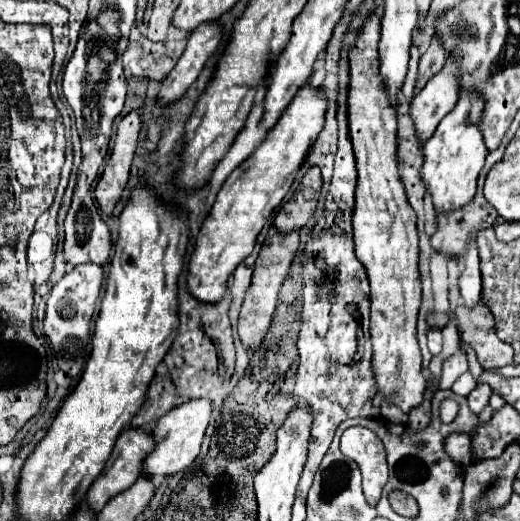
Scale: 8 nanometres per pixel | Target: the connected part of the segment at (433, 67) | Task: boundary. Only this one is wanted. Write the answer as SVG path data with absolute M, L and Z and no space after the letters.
M433 37L431 47L427 49L425 55L421 55L421 61L419 61L419 73L417 73L417 81L415 81L415 93L419 93L427 85L427 81L431 77L435 77L435 73L439 73L443 69L445 57L447 57L445 49L437 41L437 37Z

